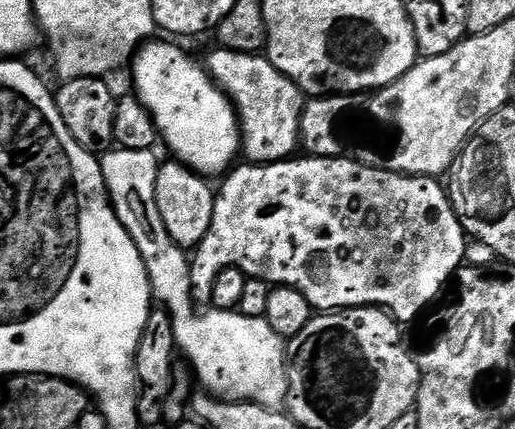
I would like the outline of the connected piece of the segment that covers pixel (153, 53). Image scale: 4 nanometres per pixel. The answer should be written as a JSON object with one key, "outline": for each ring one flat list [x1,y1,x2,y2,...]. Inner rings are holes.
{"outline":[[157,40,143,44,133,57,133,91,152,114,161,143,166,143,181,163,207,178,221,177,240,156,238,113,203,65,201,68,184,49]]}

